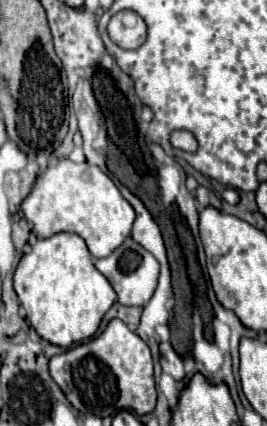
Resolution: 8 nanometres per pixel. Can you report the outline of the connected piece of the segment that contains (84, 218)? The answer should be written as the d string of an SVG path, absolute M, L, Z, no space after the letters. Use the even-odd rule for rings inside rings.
M62 159L58 165L48 167L44 175L34 183L30 195L22 203L26 219L32 223L32 231L40 239L48 239L58 233L80 235L92 257L108 257L130 235L136 213L134 207L122 197L114 181L96 165L72 163Z

